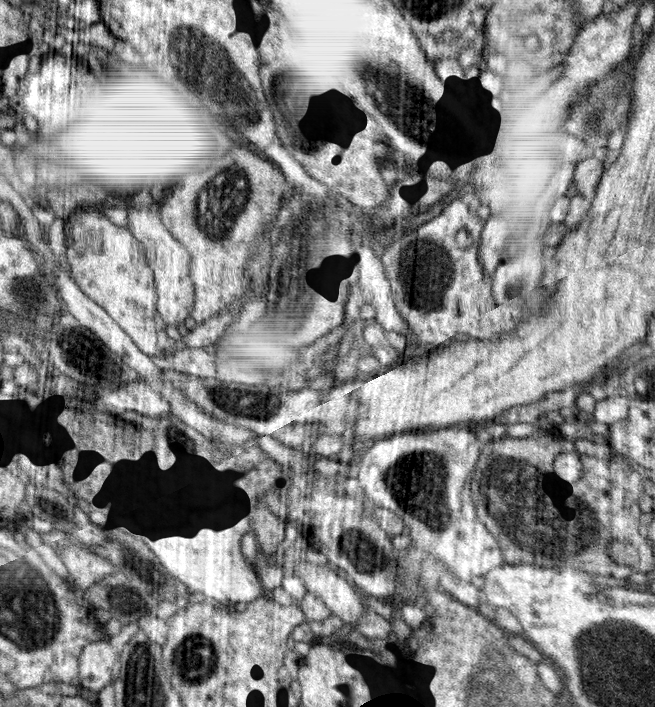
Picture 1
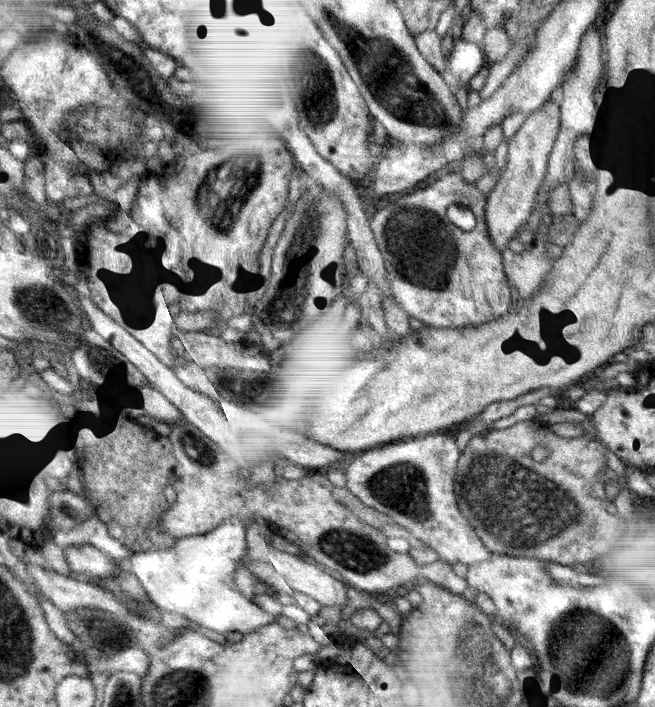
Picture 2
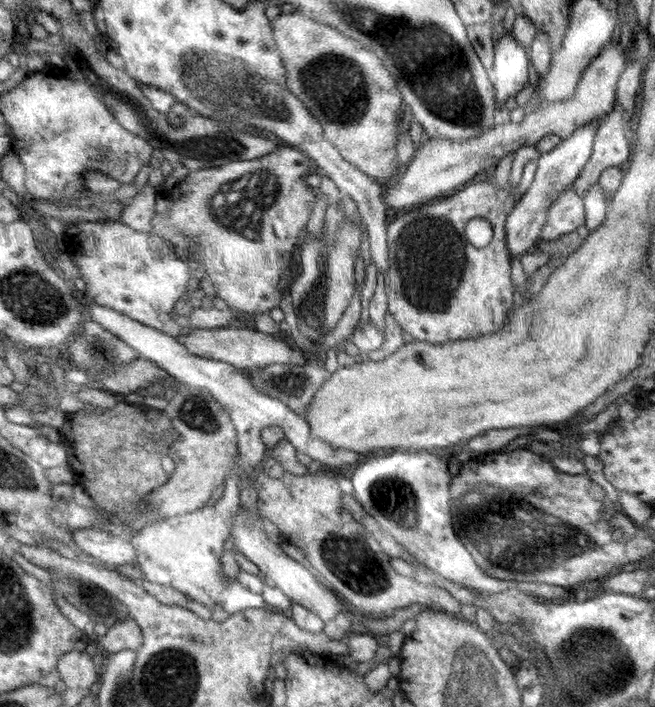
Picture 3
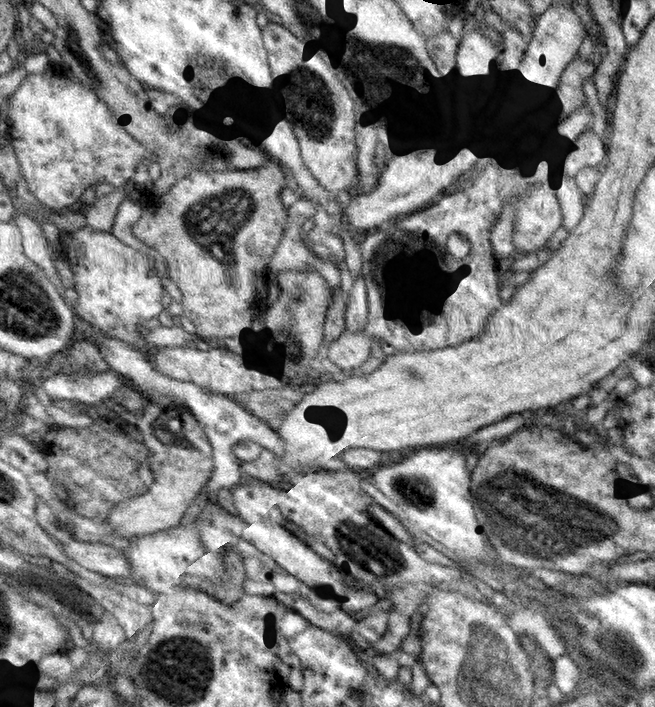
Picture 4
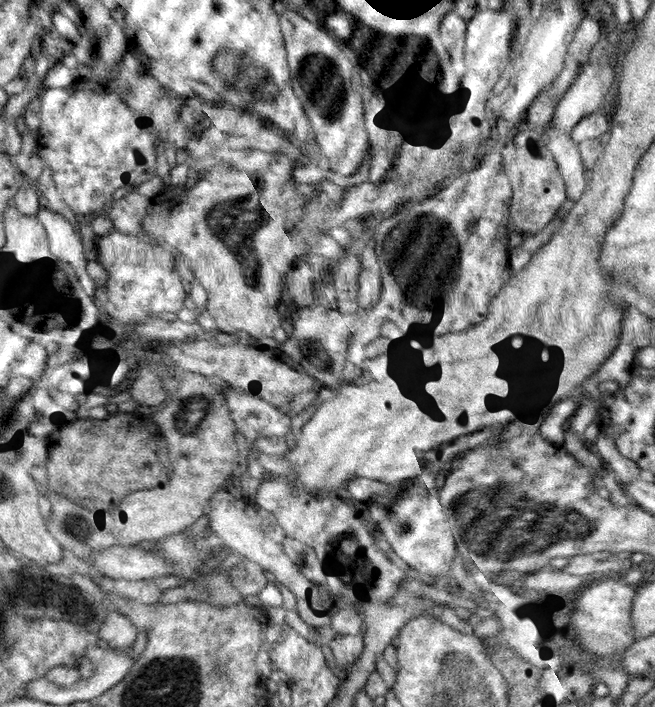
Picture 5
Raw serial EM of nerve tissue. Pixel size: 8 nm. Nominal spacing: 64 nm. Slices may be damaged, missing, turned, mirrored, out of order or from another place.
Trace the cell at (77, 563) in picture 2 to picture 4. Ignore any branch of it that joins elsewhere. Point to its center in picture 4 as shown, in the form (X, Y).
(103, 559)

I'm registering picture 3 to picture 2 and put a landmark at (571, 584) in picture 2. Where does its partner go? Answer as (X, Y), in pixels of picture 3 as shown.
(576, 602)

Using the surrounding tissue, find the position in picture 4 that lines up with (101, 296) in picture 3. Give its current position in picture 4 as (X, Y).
(85, 306)

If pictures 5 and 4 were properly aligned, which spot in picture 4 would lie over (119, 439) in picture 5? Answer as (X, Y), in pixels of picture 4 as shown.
(107, 448)

